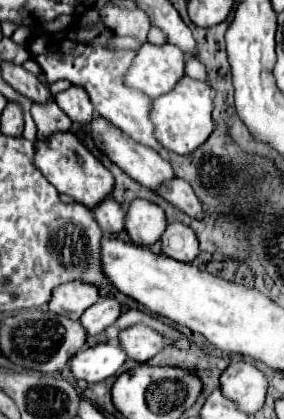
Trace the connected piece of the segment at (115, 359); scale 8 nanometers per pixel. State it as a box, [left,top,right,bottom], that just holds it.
[72,343,126,383]

